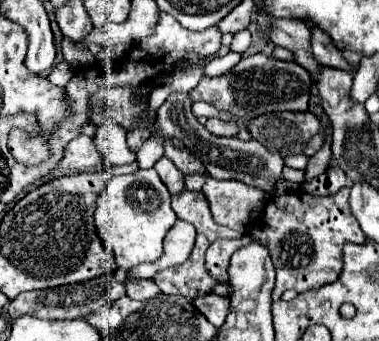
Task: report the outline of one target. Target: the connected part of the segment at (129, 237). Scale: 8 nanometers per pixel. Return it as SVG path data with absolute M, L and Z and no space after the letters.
M154 168L110 178L108 186L98 196L94 222L102 244L111 245L118 268L132 270L142 262L156 262L162 256L162 240L176 222L170 198L168 188Z

